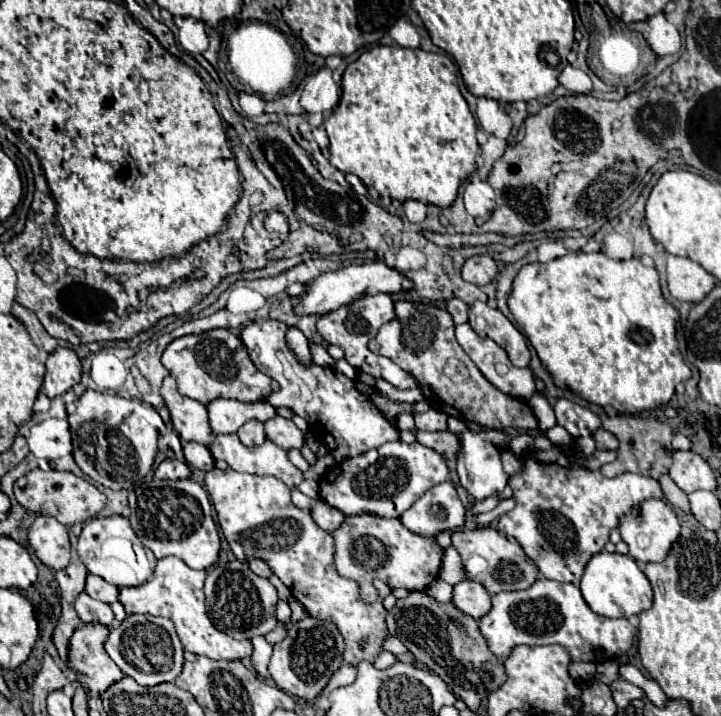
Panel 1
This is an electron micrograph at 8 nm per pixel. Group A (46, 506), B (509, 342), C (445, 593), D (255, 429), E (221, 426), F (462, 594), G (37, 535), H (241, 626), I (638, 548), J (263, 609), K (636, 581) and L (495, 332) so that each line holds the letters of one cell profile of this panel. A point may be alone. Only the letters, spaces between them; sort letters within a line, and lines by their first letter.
A
B L
C
D
E
F
G
H J
I
K

